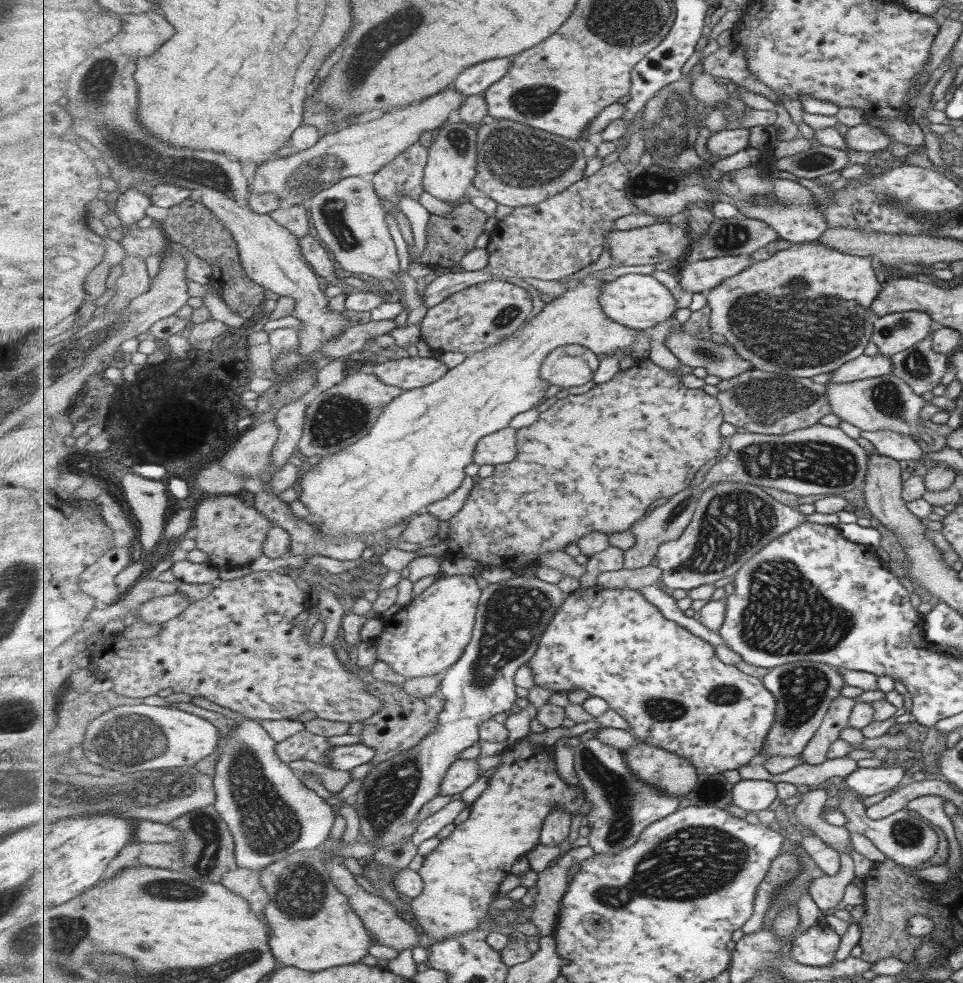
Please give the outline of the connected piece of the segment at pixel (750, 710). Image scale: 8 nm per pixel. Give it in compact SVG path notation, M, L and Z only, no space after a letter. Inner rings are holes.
M598 586L588 589L578 590L568 597L568 602L562 606L562 610L557 617L550 622L546 634L539 646L538 652L534 655L532 661L529 662L536 675L536 684L544 688L549 688L556 693L571 691L587 691L592 697L601 697L606 700L616 713L619 713L629 721L630 730L632 730L639 740L650 743L652 746L660 746L685 756L691 760L701 772L711 775L726 772L726 770L740 769L744 765L752 764L759 760L760 756L765 756L765 744L767 738L773 729L774 723L777 721L778 699L774 692L765 685L761 677L750 676L746 672L742 672L740 668L726 664L717 653L717 646L706 642L704 638L692 634L688 628L680 626L674 620L668 620L662 610L652 604L642 592L636 590L611 589L604 590Z

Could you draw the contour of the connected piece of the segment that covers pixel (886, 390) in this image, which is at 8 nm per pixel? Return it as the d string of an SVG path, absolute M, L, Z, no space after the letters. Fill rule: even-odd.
M891 372L884 376L876 376L874 378L864 378L862 380L854 380L852 382L827 382L825 383L827 390L827 397L830 401L834 414L841 420L845 420L861 430L876 432L877 430L893 430L894 432L901 432L911 436L914 440L922 441L925 439L927 442L932 443L931 433L924 426L924 420L920 418L920 410L926 406L922 396L918 396L911 391L911 388L897 376Z

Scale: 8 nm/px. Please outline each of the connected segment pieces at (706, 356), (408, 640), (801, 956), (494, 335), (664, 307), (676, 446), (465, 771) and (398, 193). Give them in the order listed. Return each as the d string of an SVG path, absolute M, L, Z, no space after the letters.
M674 331L664 342L682 364L692 368L704 367L709 374L722 380L736 378L754 369L754 363L738 355L735 346L700 339L683 331Z
M450 576L440 578L408 607L398 611L387 620L383 637L375 642L380 660L388 663L398 674L408 679L422 676L436 676L448 672L461 661L472 644L477 629L477 619L482 603L481 580L474 576Z
M818 924L796 938L792 956L806 966L824 966L836 962L838 944L840 936L832 928Z
M504 279L489 280L453 294L434 308L421 323L421 338L436 351L482 352L500 344L525 326L534 312L534 296L526 288Z
M630 273L618 278L612 278L603 288L601 301L606 314L616 322L621 322L630 328L650 330L664 320L676 317L680 308L676 296L670 288L666 288L658 278L652 275Z
M652 360L636 362L635 366L622 369L610 382L597 383L596 386L581 395L568 395L560 399L541 414L540 420L532 426L519 429L519 453L518 458L511 463L495 465L494 475L483 478L468 497L464 508L449 523L449 536L446 538L449 549L452 552L463 552L466 559L478 561L492 568L509 569L510 571L525 570L530 565L539 564L544 554L556 552L557 550L568 550L572 544L580 542L591 534L591 532L605 532L608 535L615 532L626 532L645 518L645 516L656 506L660 498L672 498L686 490L696 474L710 462L720 459L725 453L726 440L722 436L722 424L725 421L725 411L722 401L702 388L688 388L682 377L676 371L670 371L658 366Z
M478 759L456 761L443 782L441 796L466 792L480 780L482 774L482 766Z
M414 144L410 150L406 150L402 155L399 155L396 160L392 161L388 166L385 166L379 173L373 177L378 194L381 198L388 199L394 204L392 210L402 212L405 217L404 209L399 206L401 196L405 194L412 195L420 200L420 196L425 190L425 170L430 161L431 150L426 148L424 144Z

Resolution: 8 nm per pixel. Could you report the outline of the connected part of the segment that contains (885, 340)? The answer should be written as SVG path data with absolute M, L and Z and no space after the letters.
M918 310L885 314L873 322L871 340L880 354L891 357L924 340L934 324L929 314Z

